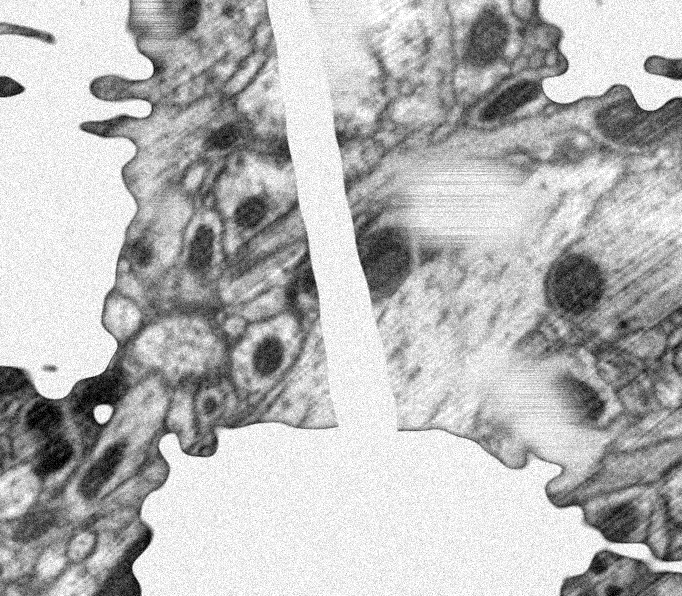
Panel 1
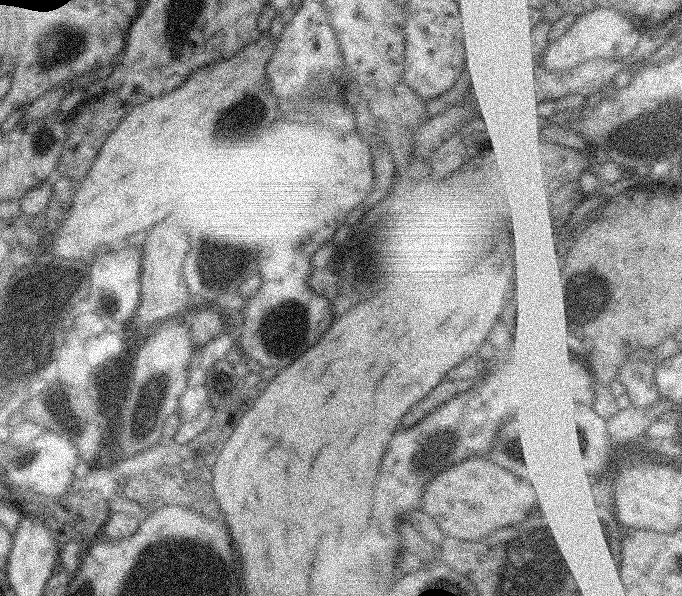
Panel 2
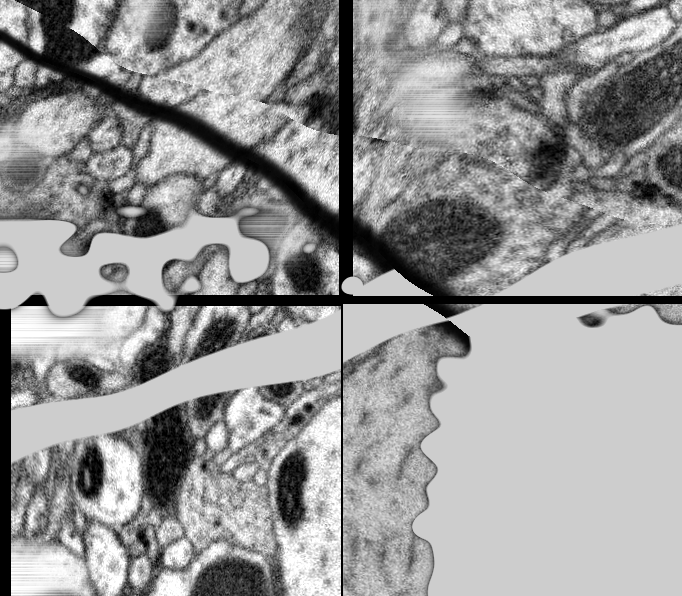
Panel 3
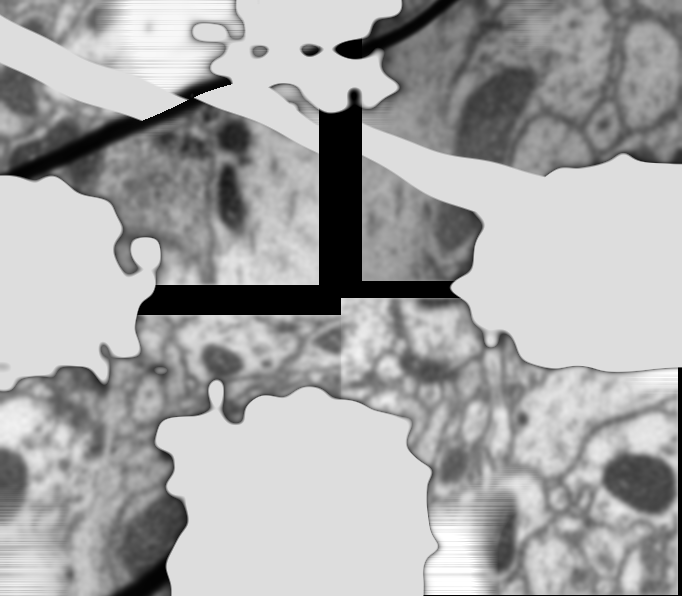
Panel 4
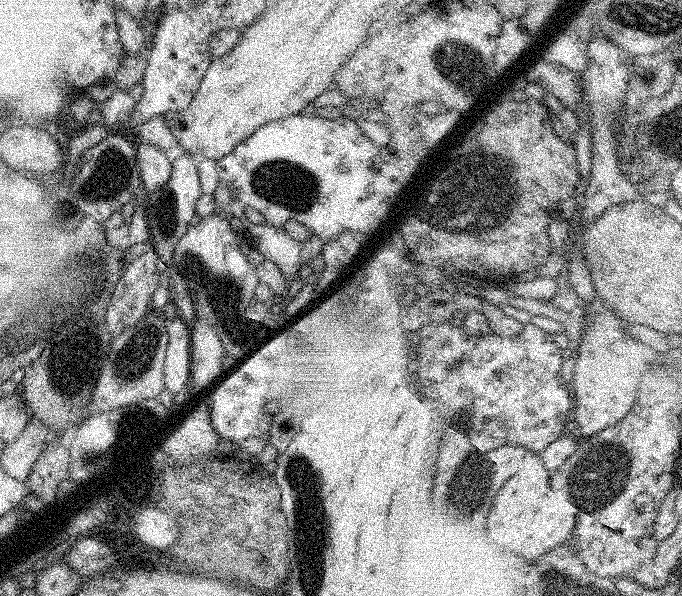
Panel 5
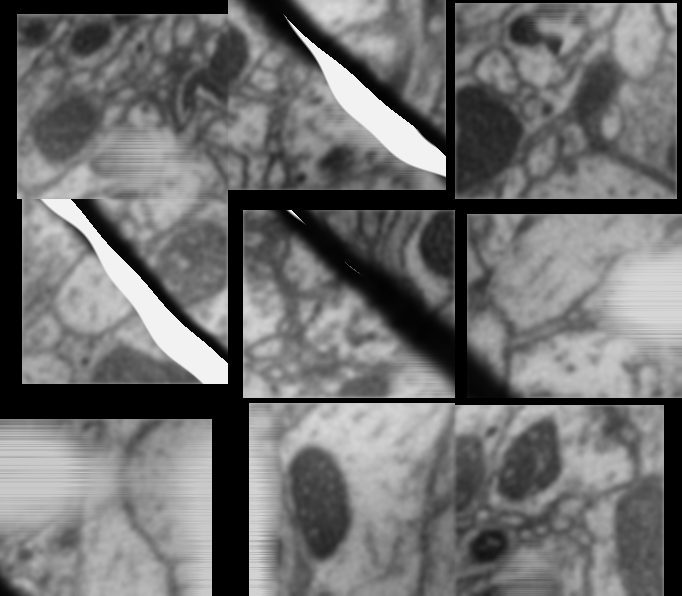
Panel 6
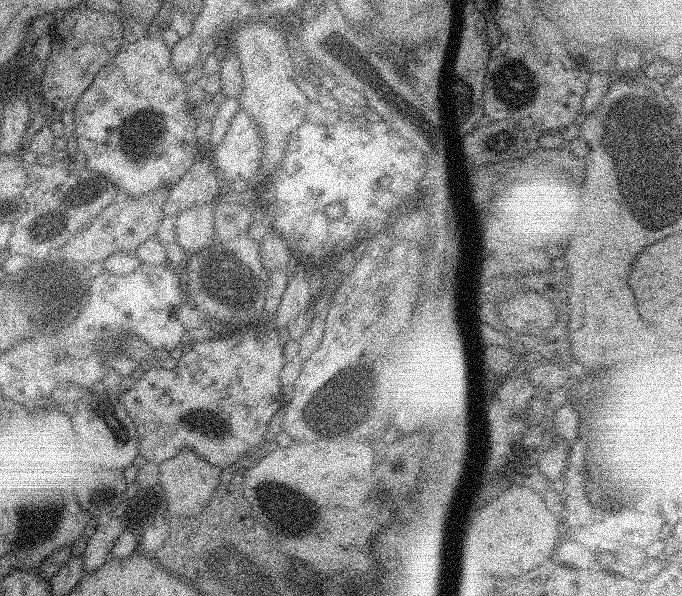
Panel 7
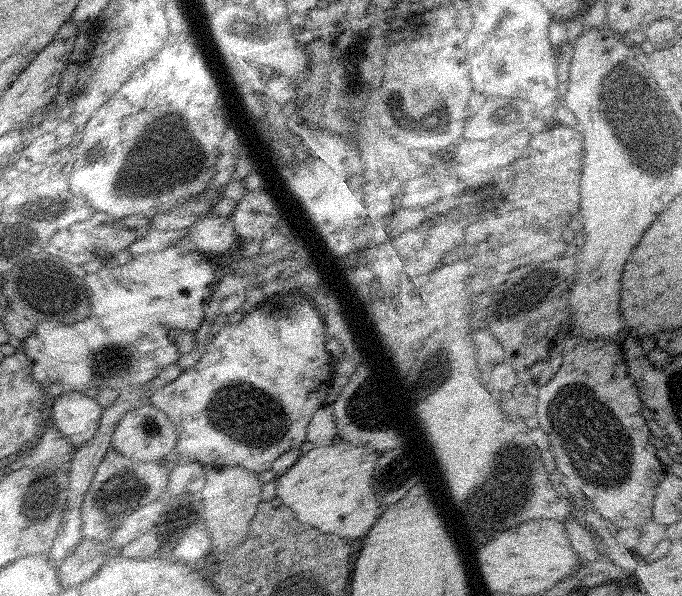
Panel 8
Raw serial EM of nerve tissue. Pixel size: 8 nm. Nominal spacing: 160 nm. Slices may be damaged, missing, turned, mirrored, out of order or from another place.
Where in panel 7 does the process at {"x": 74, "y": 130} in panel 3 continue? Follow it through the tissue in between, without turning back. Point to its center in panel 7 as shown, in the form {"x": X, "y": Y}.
{"x": 0, "y": 178}

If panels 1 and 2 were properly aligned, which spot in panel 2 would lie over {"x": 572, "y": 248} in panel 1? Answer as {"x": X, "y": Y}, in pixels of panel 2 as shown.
{"x": 564, "y": 263}

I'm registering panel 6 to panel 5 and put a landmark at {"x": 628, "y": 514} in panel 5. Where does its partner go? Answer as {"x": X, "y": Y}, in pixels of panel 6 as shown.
{"x": 217, "y": 323}

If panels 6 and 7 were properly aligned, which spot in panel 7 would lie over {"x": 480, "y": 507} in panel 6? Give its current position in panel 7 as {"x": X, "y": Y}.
{"x": 478, "y": 116}

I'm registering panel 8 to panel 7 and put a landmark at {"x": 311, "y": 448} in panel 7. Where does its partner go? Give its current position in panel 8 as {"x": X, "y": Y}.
{"x": 356, "y": 442}

